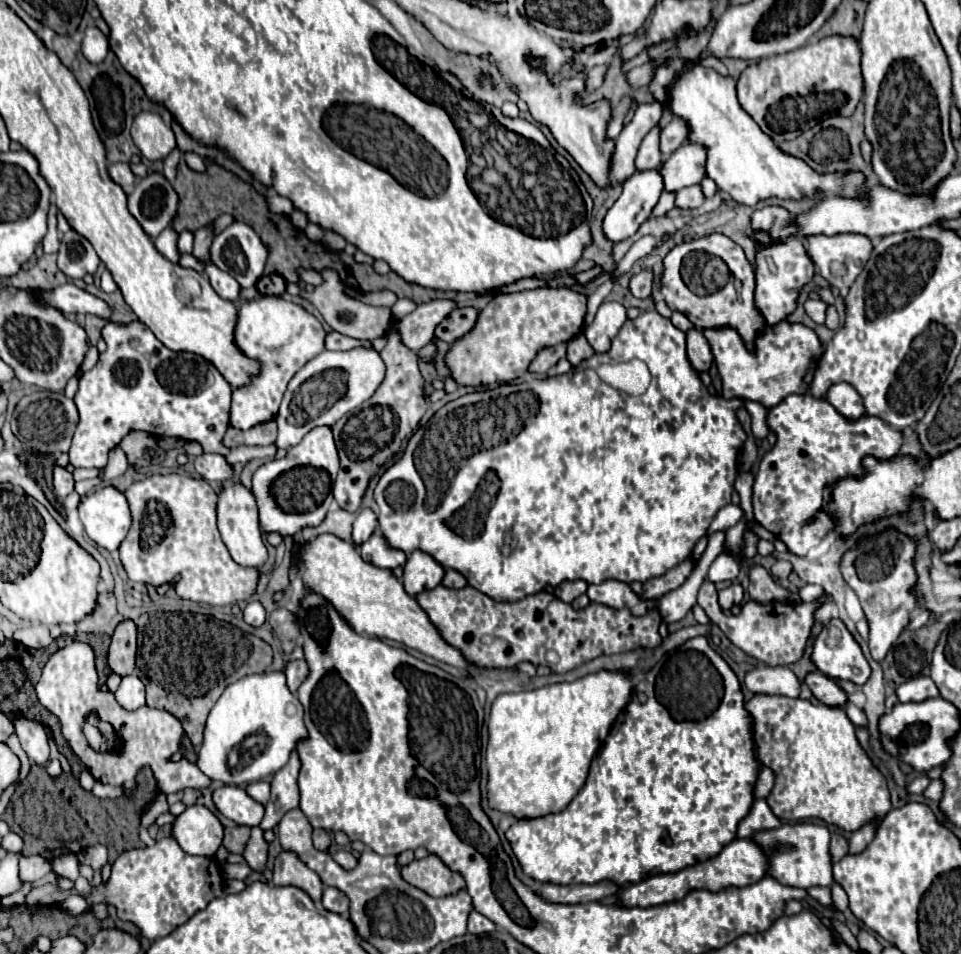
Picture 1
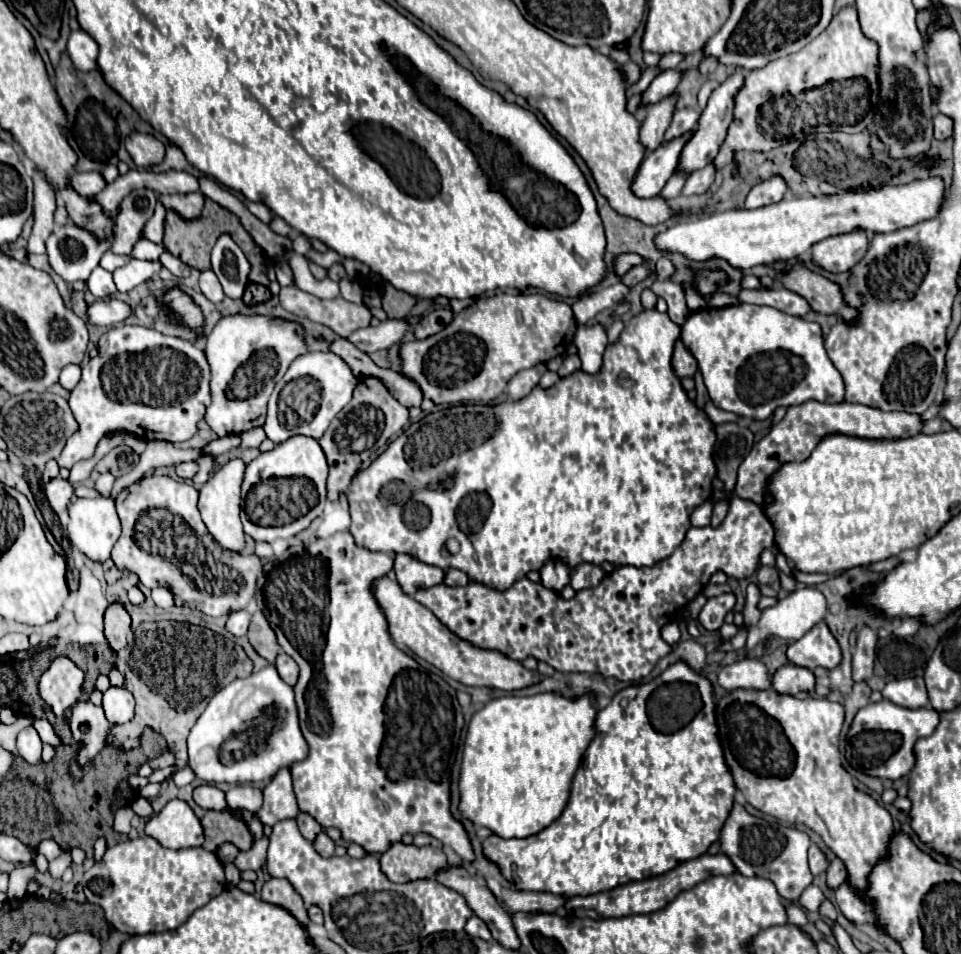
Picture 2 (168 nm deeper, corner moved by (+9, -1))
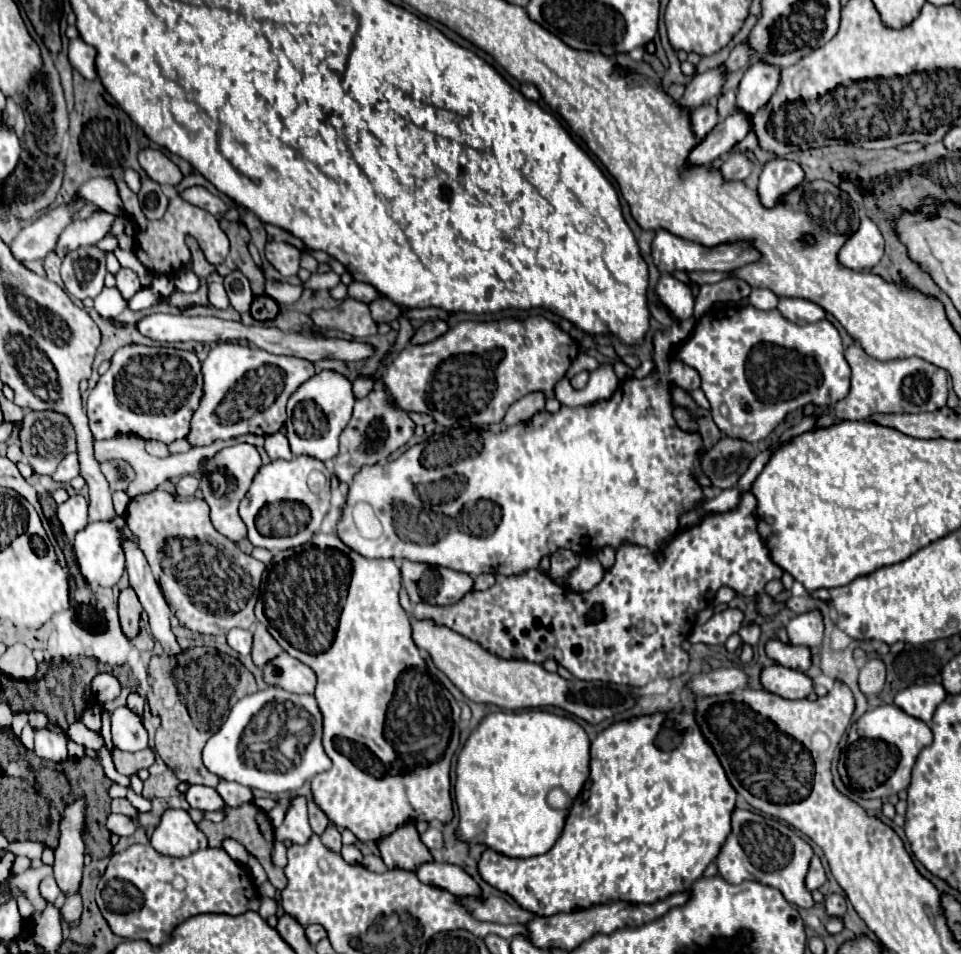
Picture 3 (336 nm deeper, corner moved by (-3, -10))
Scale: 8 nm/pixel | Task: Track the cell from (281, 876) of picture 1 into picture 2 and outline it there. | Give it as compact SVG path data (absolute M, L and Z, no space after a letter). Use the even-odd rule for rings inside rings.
M270 878L262 892L260 898L268 904L280 906L284 910L288 910L302 928L308 926L308 914L304 908L304 902L300 902L300 894L296 894L296 890L292 890L292 886L288 886L288 882L284 882L284 878Z

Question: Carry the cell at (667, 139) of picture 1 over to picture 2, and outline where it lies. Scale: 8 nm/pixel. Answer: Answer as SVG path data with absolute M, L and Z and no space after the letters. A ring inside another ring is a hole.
M680 108L680 110L676 110L676 114L672 118L672 124L670 124L668 134L666 134L664 140L670 142L672 138L678 138L680 134L692 130L696 126L698 118L700 118L700 112L694 110L694 108Z

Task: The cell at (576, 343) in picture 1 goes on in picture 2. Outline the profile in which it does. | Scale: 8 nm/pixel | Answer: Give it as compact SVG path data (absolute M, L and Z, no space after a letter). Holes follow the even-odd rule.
M568 356L568 358L564 358L564 362L562 362L560 370L558 370L558 376L566 378L566 376L574 374L576 370L580 370L580 358L578 356Z

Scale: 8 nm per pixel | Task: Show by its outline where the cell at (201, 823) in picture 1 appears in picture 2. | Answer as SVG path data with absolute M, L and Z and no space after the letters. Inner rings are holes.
M170 800L146 822L144 832L146 836L158 840L164 848L172 850L194 848L204 842L202 824L184 800Z

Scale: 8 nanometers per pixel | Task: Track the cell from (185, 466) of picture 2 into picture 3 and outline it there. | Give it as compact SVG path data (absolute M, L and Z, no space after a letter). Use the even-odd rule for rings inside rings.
M186 475L186 477L182 477L182 479L176 483L176 493L178 493L180 497L196 495L198 485L200 485L200 481L198 481L194 475Z

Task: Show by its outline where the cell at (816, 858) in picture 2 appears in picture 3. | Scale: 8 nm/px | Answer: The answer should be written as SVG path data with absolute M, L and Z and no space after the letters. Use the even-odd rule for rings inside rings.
M814 857L812 863L810 863L808 877L806 877L806 887L808 887L810 891L816 891L816 889L820 889L824 883L826 883L826 873L824 873L822 861L820 861L820 857Z

